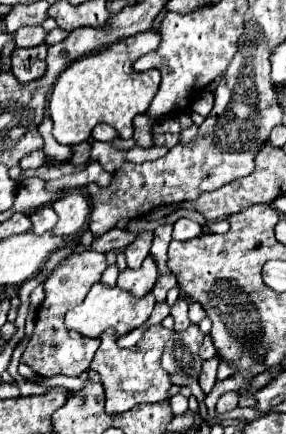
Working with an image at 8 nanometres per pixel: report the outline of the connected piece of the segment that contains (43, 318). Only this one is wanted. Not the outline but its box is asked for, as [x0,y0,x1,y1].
[22,250,108,378]

